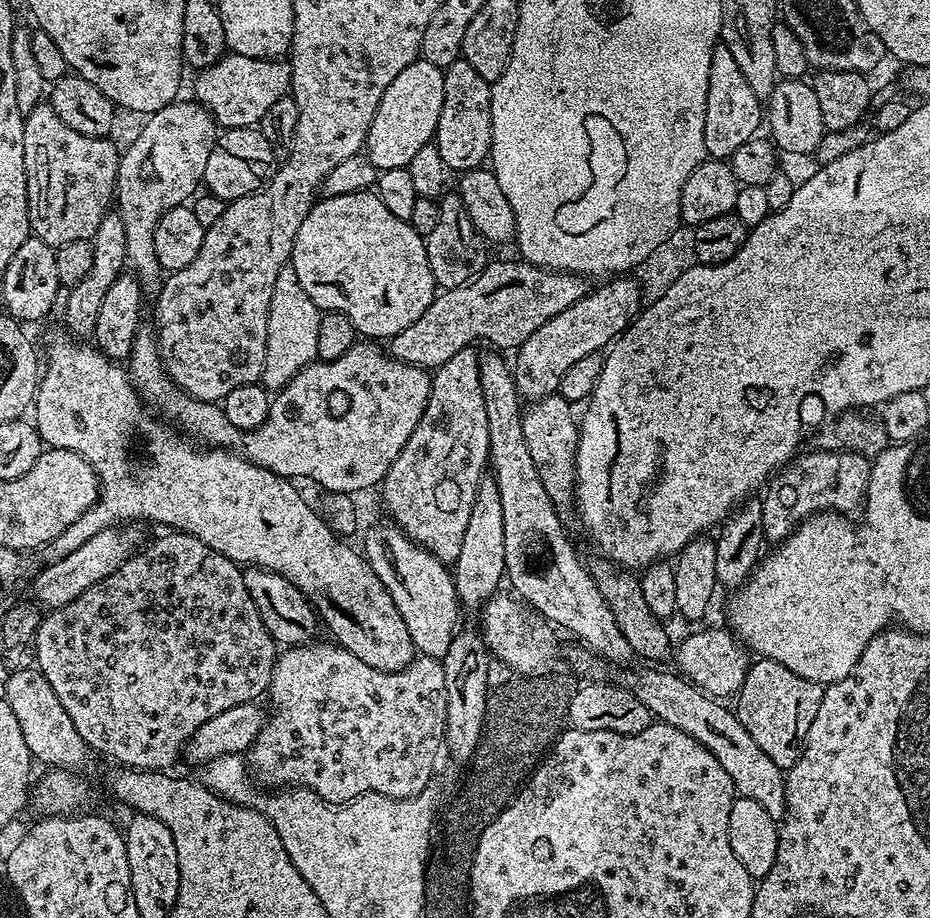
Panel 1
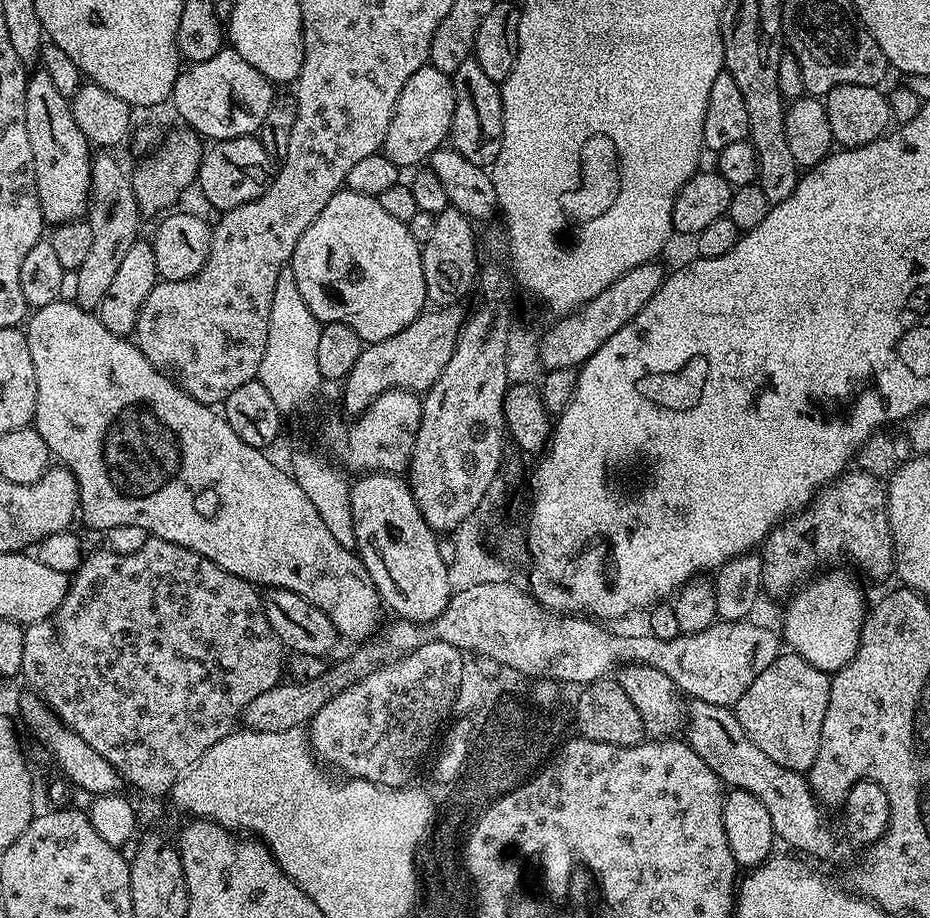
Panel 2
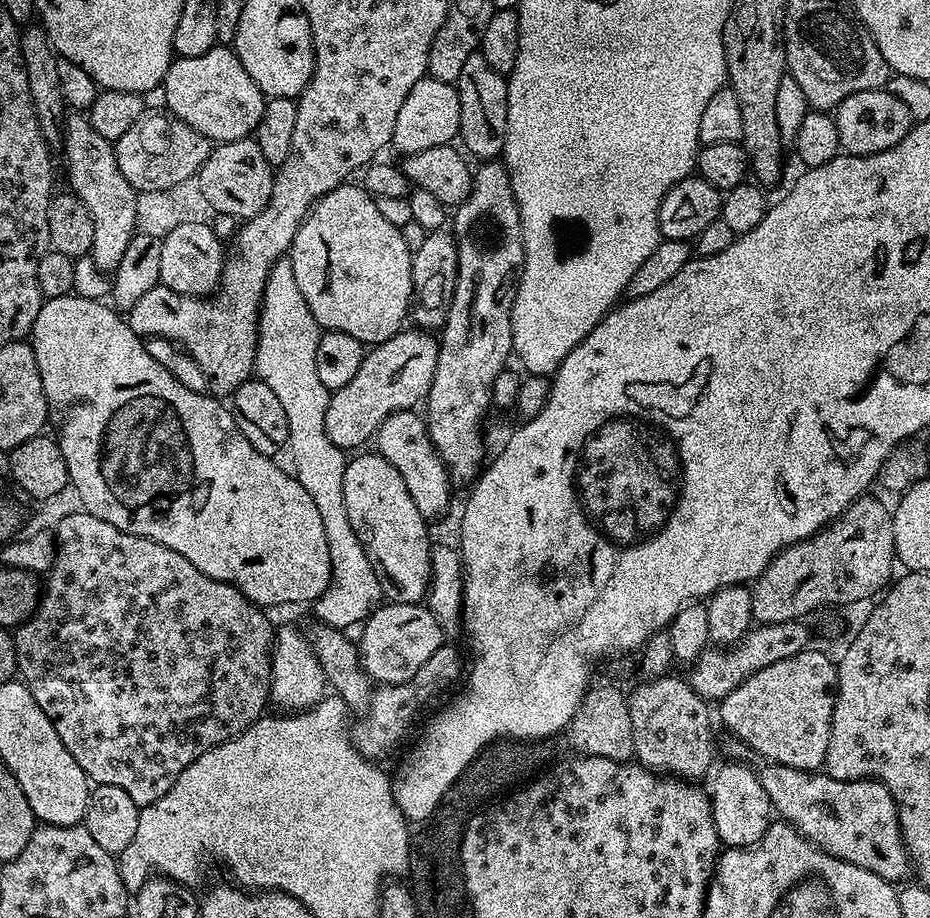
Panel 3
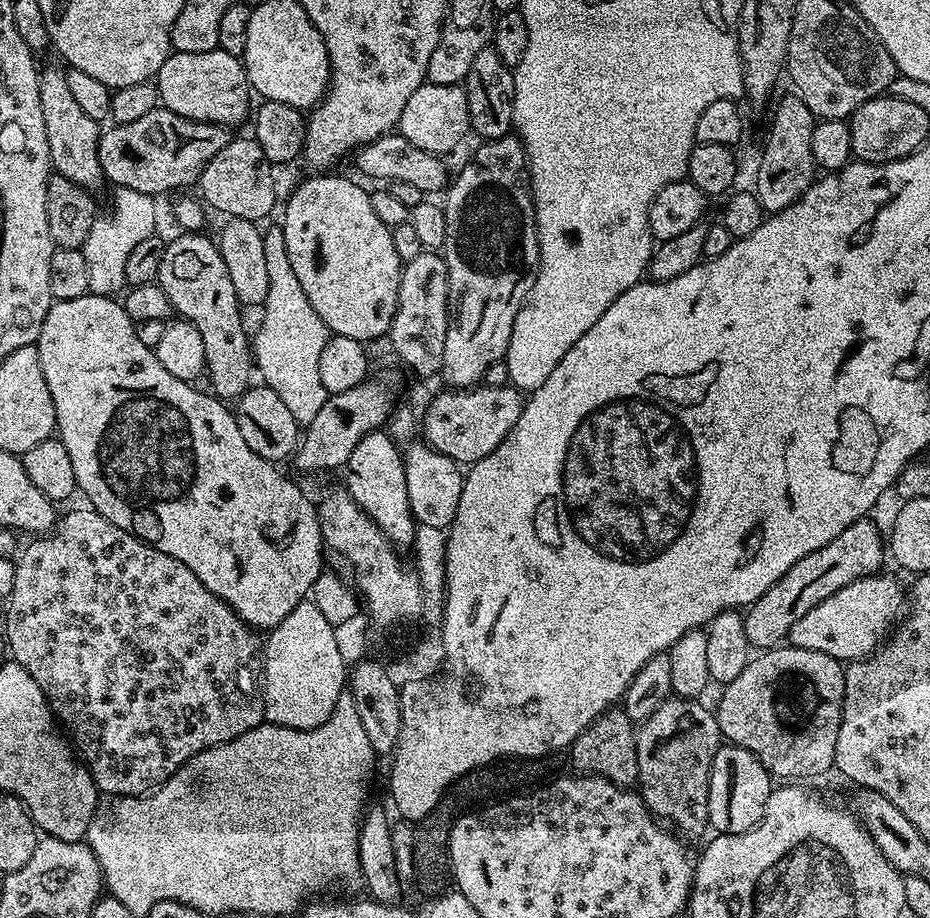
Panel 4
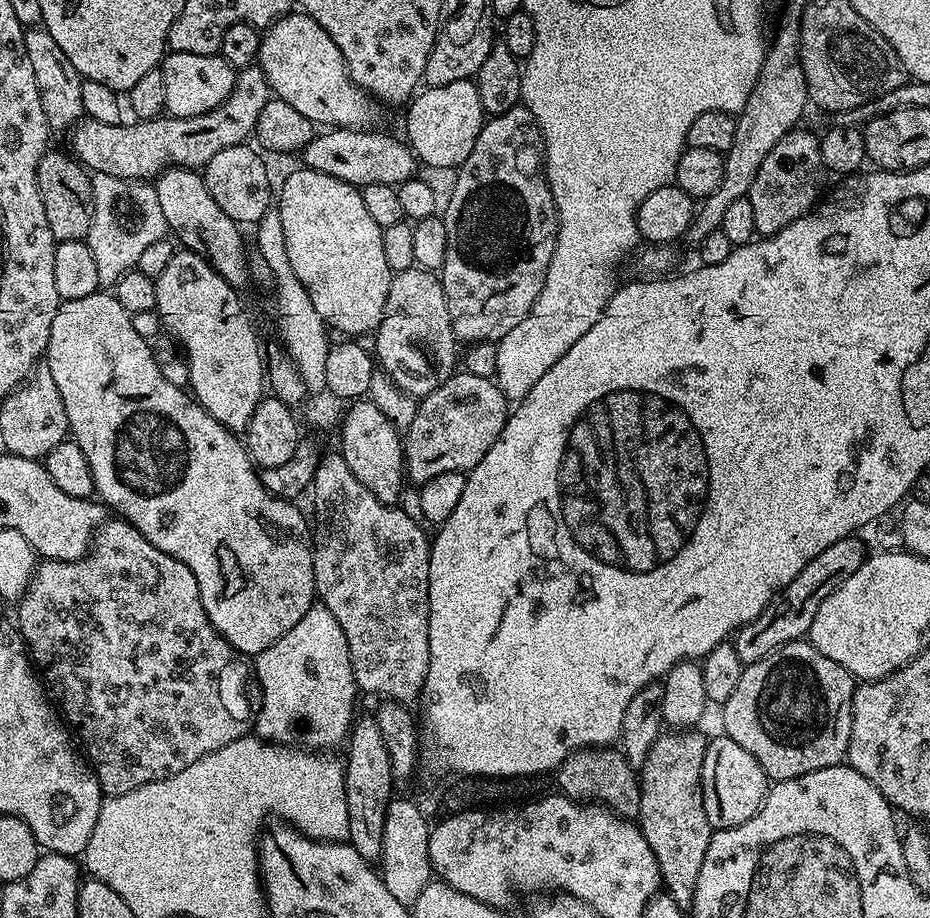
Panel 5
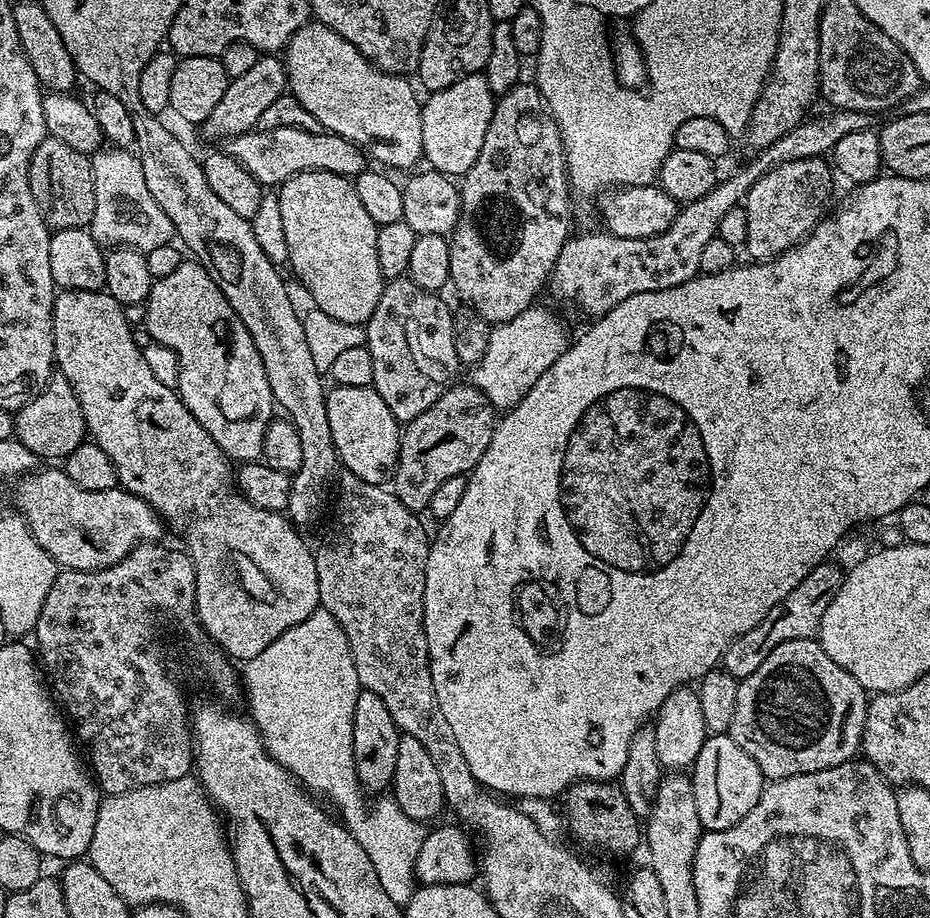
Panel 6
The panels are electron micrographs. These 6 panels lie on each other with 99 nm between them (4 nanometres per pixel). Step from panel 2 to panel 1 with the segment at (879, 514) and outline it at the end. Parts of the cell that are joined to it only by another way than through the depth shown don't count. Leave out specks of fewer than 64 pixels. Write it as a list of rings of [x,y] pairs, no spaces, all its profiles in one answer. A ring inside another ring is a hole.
[[[801,451],[793,456],[763,489],[760,505],[765,541],[786,539],[797,524],[816,512],[835,510],[841,514],[852,514],[855,508],[857,511],[863,505],[868,495],[868,480],[872,477],[872,460],[857,452],[811,451]]]

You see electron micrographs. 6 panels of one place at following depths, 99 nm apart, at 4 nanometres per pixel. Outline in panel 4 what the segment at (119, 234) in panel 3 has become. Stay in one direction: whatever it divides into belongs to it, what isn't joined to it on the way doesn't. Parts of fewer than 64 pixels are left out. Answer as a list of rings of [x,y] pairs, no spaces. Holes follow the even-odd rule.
[[[59,63],[56,64],[48,64],[45,68],[43,65],[39,69],[38,82],[38,102],[42,102],[42,122],[46,122],[46,142],[50,146],[52,167],[70,182],[97,190],[106,184],[98,156],[102,128],[97,120],[85,114],[78,102],[74,102],[70,85],[66,82],[67,71]]]

